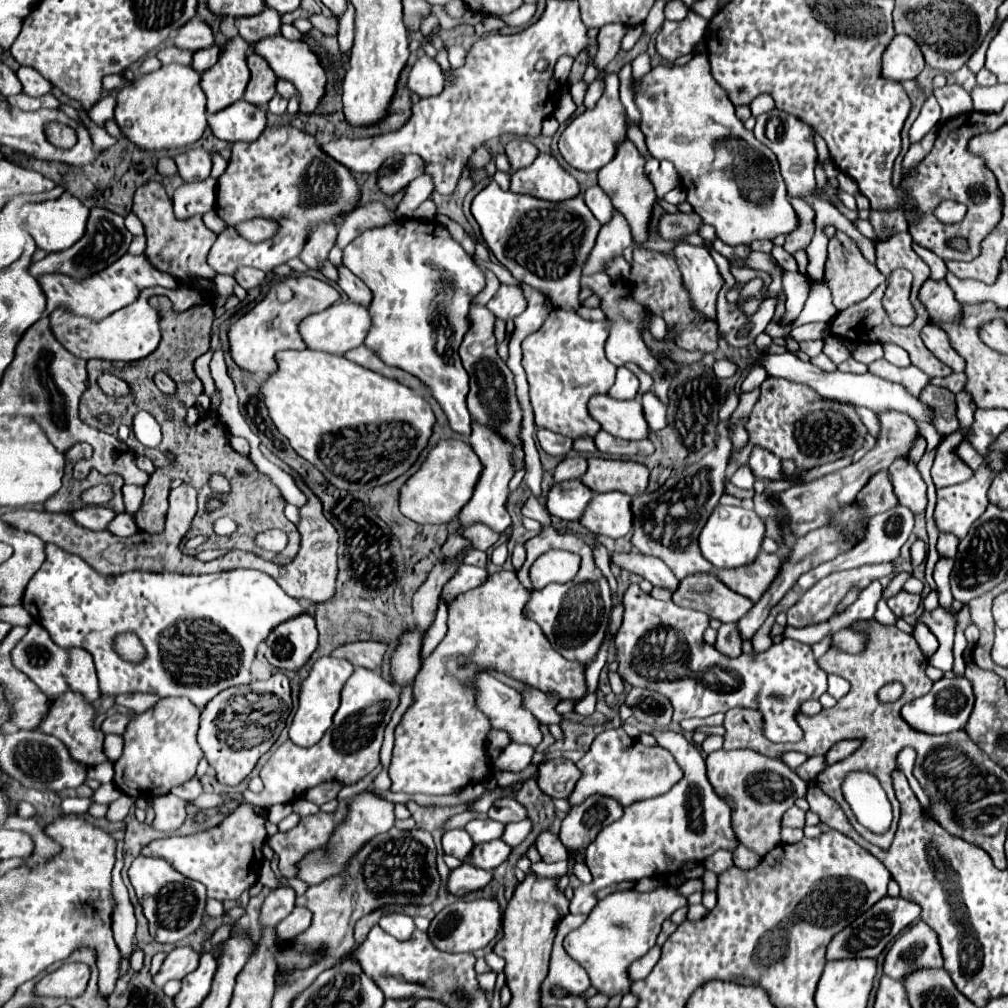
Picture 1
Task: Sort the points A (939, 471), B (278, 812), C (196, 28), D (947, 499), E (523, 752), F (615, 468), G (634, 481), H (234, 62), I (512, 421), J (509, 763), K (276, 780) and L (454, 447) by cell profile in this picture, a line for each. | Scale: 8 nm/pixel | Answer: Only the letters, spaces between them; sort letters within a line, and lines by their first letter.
A
B
C
D
E J
F G
H
I
K
L

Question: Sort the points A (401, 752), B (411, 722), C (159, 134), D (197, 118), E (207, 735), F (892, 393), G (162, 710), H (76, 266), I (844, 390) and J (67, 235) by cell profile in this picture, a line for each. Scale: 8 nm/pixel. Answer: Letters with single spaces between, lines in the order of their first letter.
A B
C D
E
F I
G
H
J

